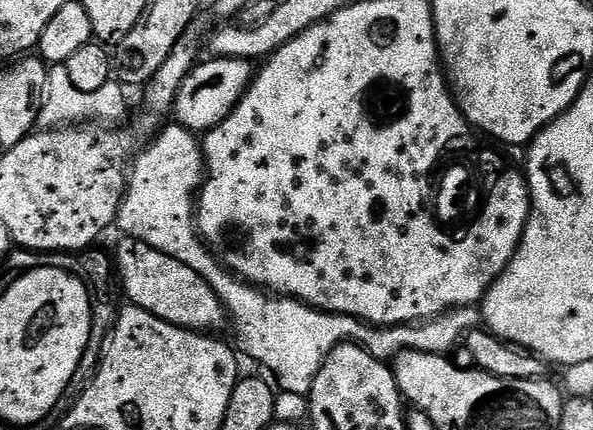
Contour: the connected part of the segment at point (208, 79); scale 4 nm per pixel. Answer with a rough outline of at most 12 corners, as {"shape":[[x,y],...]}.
{"shape":[[244,58],[198,61],[171,111],[194,132],[216,128],[253,83]]}

